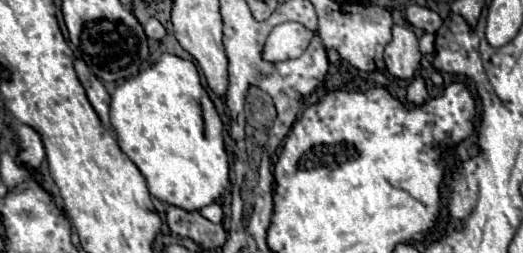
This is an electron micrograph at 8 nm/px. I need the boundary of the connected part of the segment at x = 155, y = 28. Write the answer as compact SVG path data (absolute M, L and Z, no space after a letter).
M149 18L143 28L145 28L147 36L153 38L153 40L161 40L165 36L165 28L163 28L163 24L157 18Z

